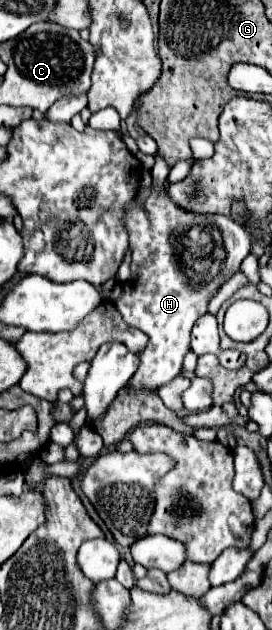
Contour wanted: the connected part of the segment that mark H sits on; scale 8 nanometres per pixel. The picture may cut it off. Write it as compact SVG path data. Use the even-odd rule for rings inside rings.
M166 192L150 194L144 204L136 200L126 206L126 228L130 234L132 246L132 276L124 282L124 294L114 304L116 310L122 314L124 322L142 330L148 336L148 344L142 352L138 352L140 366L136 376L130 378L130 388L134 390L156 390L162 384L170 382L182 372L182 358L190 350L190 330L194 322L206 314L206 306L210 298L220 290L220 286L232 276L242 260L250 254L252 248L252 234L246 226L240 226L232 218L226 216L200 216L178 208L174 202L168 200ZM192 226L212 226L218 228L222 234L222 246L226 250L226 258L222 260L222 270L216 274L214 280L192 286L186 274L180 270L180 258L176 254L174 244L168 238L178 228L192 228Z

